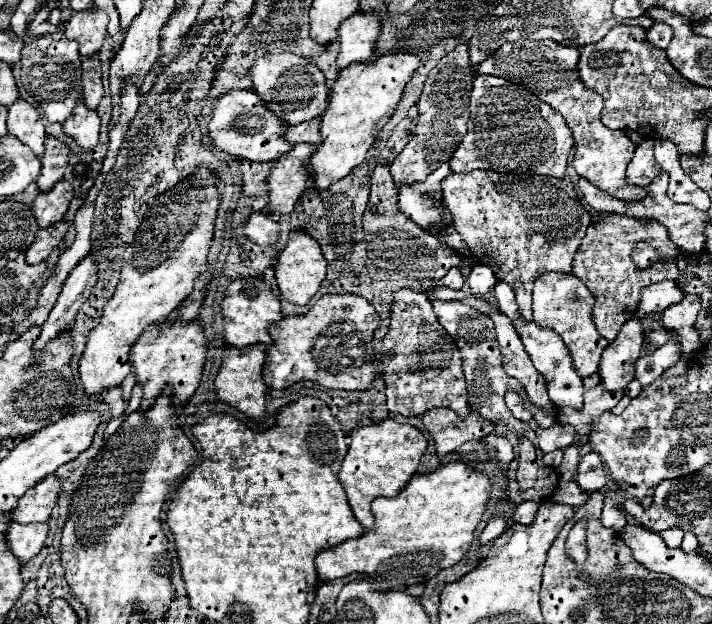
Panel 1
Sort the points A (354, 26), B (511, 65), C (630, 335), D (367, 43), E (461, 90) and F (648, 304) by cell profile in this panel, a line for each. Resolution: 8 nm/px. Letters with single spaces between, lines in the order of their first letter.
A D
B
C
E
F

